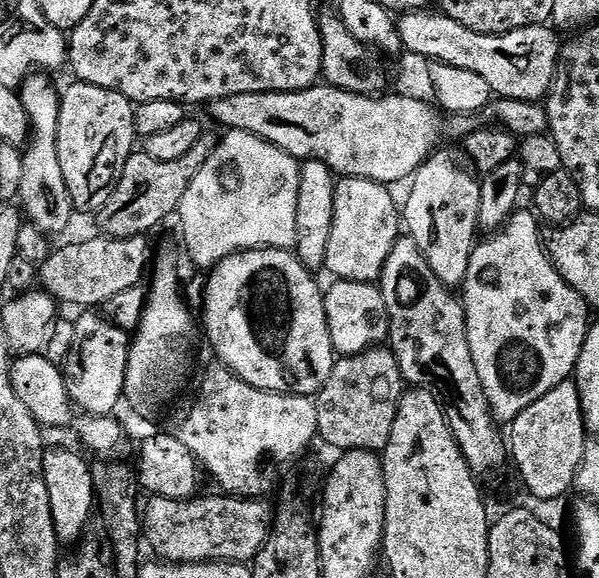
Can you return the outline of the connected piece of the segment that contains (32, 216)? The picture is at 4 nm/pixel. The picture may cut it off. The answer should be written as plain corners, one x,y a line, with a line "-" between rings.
34,72
19,87
23,108
27,110
29,117
31,133
23,150
23,184
19,188
17,198
28,225
41,230
46,236
53,236
68,228
69,221
75,217
75,211
71,196
67,192
67,180
63,180
63,168
59,168
57,132
61,96
58,87
53,87
49,78
52,77
48,73

